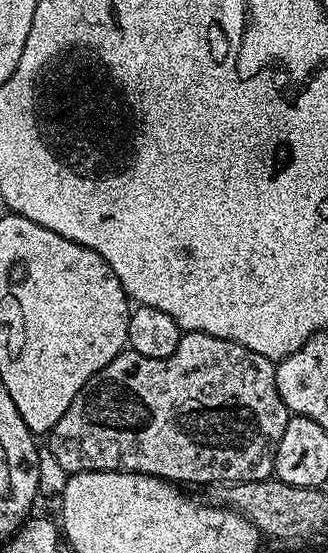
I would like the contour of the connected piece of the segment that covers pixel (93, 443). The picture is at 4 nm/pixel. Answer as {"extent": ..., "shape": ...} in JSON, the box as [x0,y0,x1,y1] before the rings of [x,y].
{"extent":[47,332,289,485],"shape":[[[185,332],[180,338],[174,355],[166,359],[150,359],[146,355],[138,355],[133,349],[125,348],[124,352],[102,371],[98,371],[78,391],[74,403],[66,407],[66,415],[58,419],[51,433],[47,434],[47,452],[58,459],[58,467],[65,469],[70,475],[74,473],[89,473],[92,469],[114,469],[130,473],[145,473],[147,477],[163,477],[173,483],[185,481],[188,485],[212,485],[217,483],[235,483],[238,481],[266,481],[273,476],[276,467],[276,448],[278,439],[282,439],[282,431],[286,431],[289,419],[286,403],[282,403],[282,395],[278,395],[276,386],[276,365],[269,359],[242,347],[237,341],[227,341],[209,333]]]}

